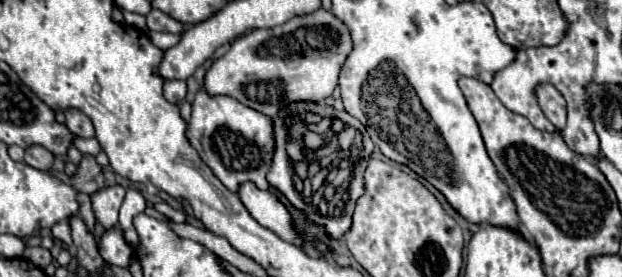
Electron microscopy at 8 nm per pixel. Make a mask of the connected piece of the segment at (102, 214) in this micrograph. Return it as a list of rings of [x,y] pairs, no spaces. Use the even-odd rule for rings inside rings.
[[[122,185],[106,187],[92,195],[94,215],[106,229],[118,227],[118,211],[124,201],[124,195],[126,195],[126,189]]]

